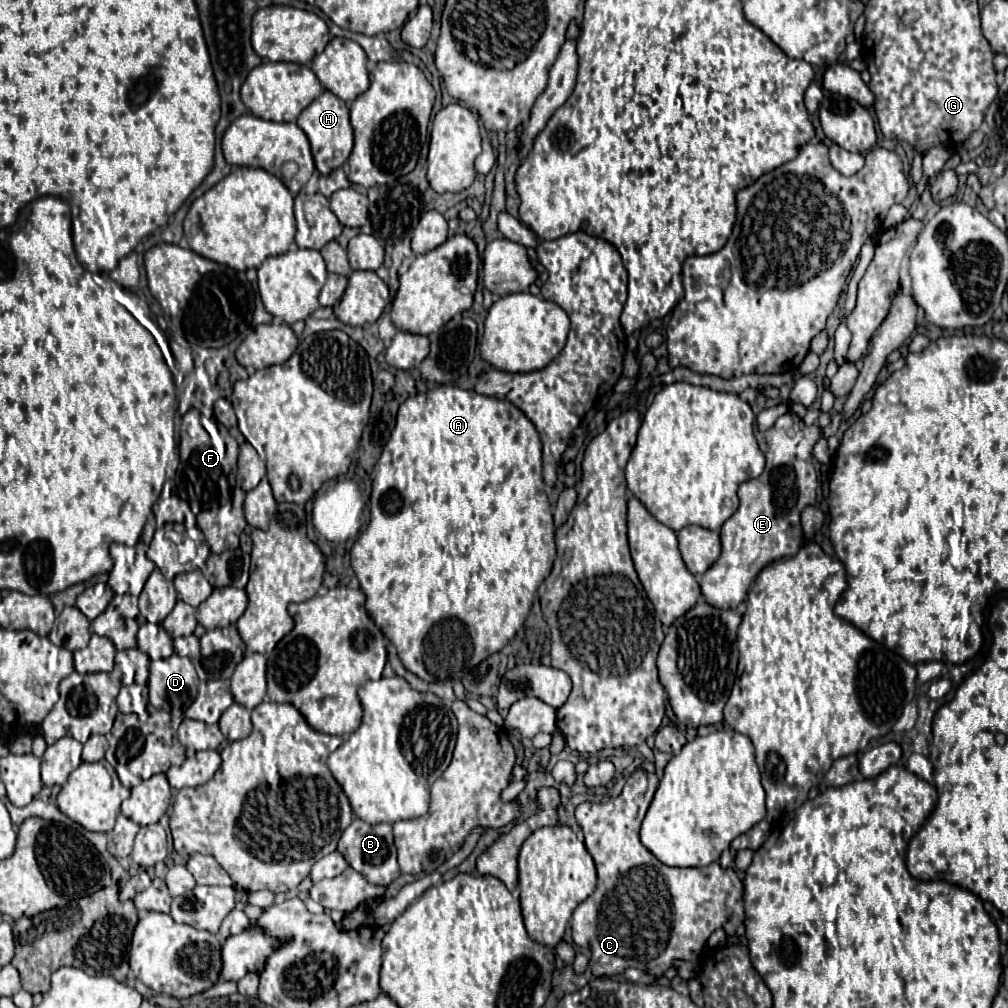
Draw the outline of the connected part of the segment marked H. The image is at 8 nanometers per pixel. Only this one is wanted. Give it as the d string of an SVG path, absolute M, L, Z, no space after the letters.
M325 90L311 106L307 106L297 118L297 126L307 134L311 142L315 168L321 174L329 174L331 170L339 168L349 158L353 150L353 128L349 124L349 106L333 92Z

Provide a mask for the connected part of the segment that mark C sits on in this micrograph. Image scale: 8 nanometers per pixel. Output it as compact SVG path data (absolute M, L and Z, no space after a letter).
M635 770L617 798L603 804L581 802L575 808L575 818L585 834L585 846L597 866L597 890L575 908L571 934L573 942L589 954L589 968L595 976L619 976L631 966L653 976L663 976L677 958L695 962L713 930L727 928L731 932L743 924L743 882L733 868L721 868L719 862L703 868L667 868L641 844L639 826L657 784L655 774Z

